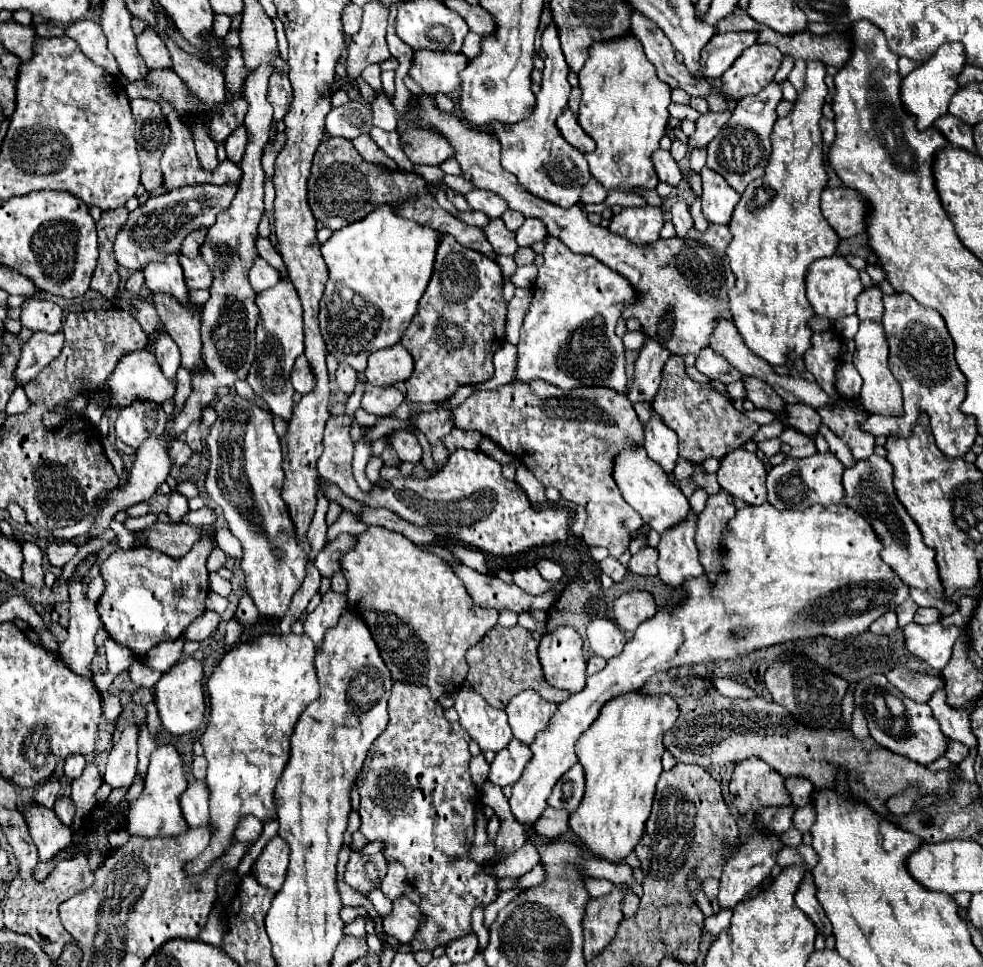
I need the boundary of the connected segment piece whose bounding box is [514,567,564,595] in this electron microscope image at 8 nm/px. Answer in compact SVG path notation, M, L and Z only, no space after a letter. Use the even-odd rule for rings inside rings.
M518 569L514 571L514 583L524 589L526 593L530 595L542 595L550 589L562 589L564 587L564 581L546 581L542 579L542 575L538 573L538 569Z

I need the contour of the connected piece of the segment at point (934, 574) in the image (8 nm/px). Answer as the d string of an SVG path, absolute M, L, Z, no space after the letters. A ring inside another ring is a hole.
M872 455L868 459L856 461L854 467L844 469L842 485L844 485L844 503L852 507L858 515L862 515L874 529L876 537L884 545L880 557L884 563L888 563L900 579L908 587L916 587L922 591L930 591L934 595L942 595L942 583L938 579L938 565L936 565L936 551L922 543L920 529L916 527L916 521L904 511L904 505L900 503L894 483L892 483L892 465L886 457Z

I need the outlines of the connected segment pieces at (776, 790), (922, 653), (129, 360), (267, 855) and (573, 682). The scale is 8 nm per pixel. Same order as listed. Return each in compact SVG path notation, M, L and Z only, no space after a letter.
M746 757L736 763L730 779L730 797L738 811L760 811L768 805L788 805L792 801L784 777L760 757Z
M910 623L902 629L902 633L904 633L906 649L938 671L942 671L948 665L952 657L952 647L960 637L958 627L944 629L940 627L940 623L932 623L932 625Z
M138 349L138 351L124 353L118 359L118 363L116 363L116 367L114 367L114 371L112 371L112 375L108 377L106 383L108 383L108 399L104 395L96 393L96 395L92 395L90 403L86 405L86 413L84 415L94 425L98 425L98 421L102 419L106 407L108 409L122 409L122 407L128 407L136 397L152 399L156 403L162 403L162 401L174 397L174 393L176 393L176 383L164 379L164 375L160 371L160 365L156 363L156 357L152 355L150 349Z
M278 835L264 847L256 863L252 865L252 873L260 883L272 891L280 891L284 879L286 879L286 869L288 869L288 843L280 839Z
M558 627L554 633L546 633L542 637L542 643L538 645L538 657L544 671L544 679L560 689L568 691L570 695L576 695L586 685L586 661L582 655L582 637L572 627Z

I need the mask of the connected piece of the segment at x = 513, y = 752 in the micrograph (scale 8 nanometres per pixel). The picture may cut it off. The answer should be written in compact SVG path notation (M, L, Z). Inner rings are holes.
M512 739L504 749L496 753L494 761L490 763L488 779L500 787L514 785L520 779L522 769L530 759L532 759L530 747L520 743L518 739Z

